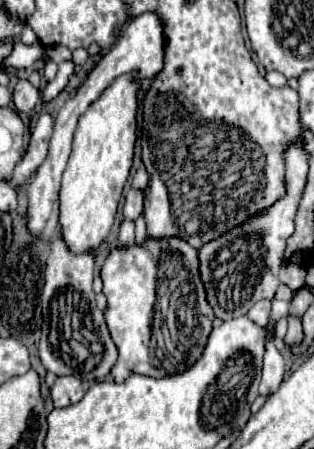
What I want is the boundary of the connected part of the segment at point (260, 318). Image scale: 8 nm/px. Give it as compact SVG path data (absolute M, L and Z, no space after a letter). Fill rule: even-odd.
M258 301L258 303L248 311L248 317L250 317L256 325L260 325L260 327L266 327L268 315L270 315L270 301Z

